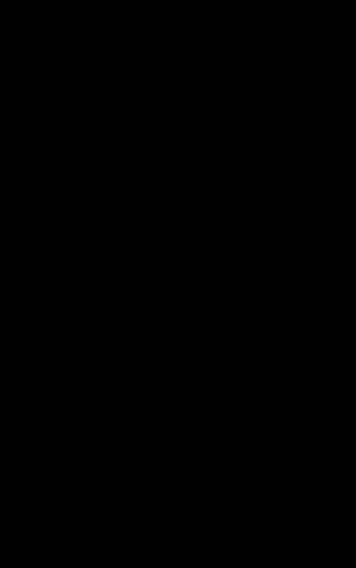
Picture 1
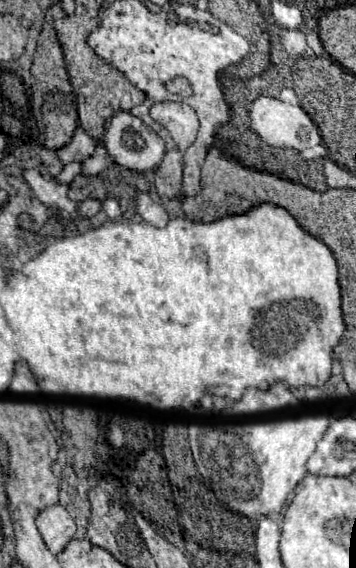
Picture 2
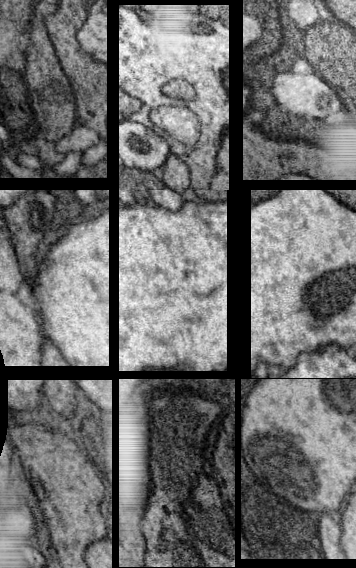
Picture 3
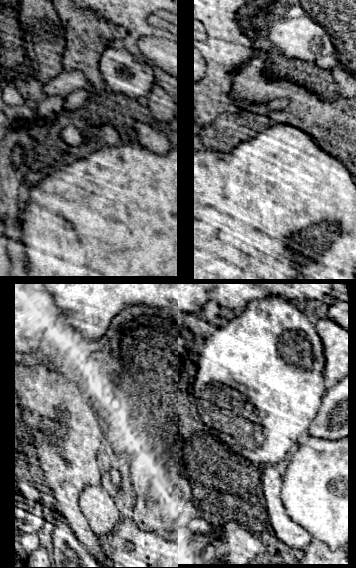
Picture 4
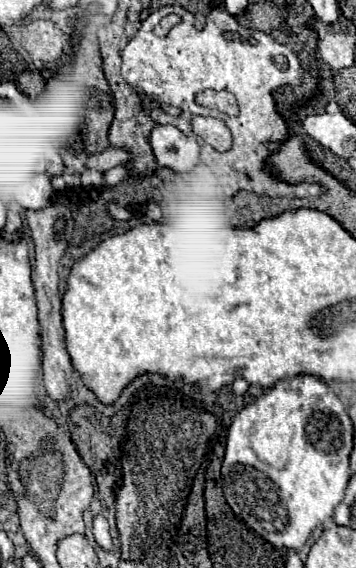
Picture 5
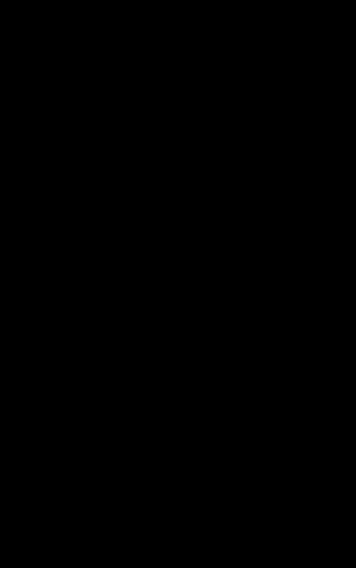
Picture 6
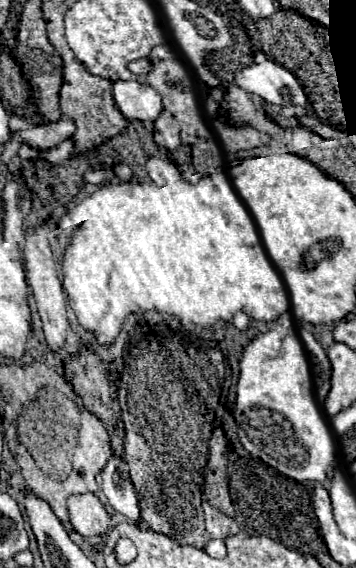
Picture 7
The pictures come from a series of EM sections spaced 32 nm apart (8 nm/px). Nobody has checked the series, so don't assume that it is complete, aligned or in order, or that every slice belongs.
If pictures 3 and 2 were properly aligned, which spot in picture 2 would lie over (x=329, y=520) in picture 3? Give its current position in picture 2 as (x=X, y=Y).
(x=268, y=523)

